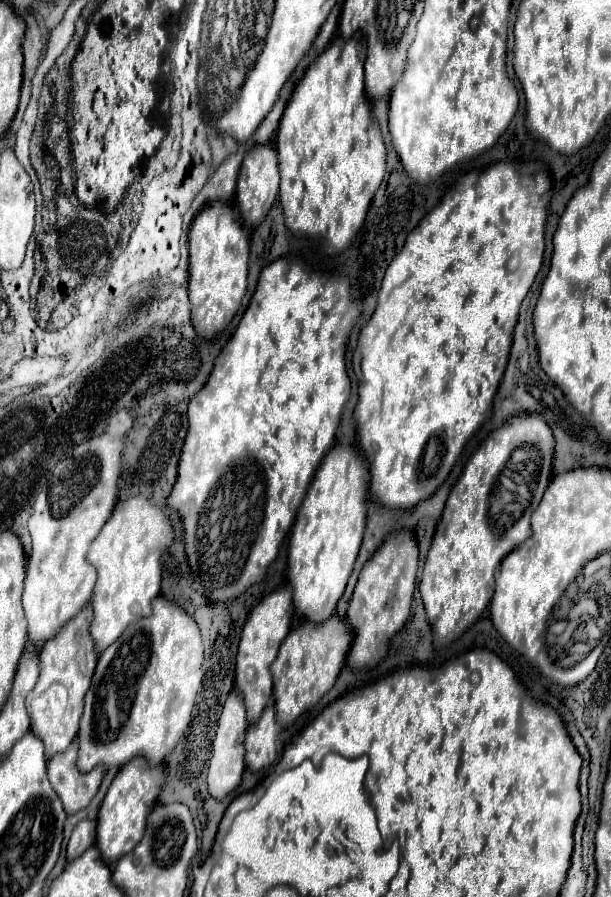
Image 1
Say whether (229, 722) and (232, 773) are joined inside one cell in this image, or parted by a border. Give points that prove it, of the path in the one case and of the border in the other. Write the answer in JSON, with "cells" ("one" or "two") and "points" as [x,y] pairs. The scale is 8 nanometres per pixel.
{"cells":"one","points":[[226,747]]}

